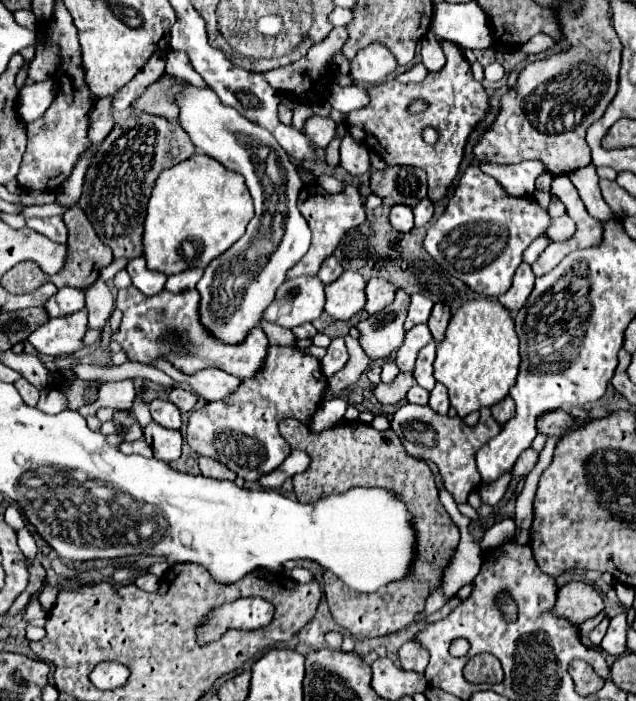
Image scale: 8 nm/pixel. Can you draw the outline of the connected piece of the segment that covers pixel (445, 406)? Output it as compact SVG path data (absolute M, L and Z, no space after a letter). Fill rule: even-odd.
M435 384L435 388L431 390L431 398L429 398L429 406L439 412L439 414L447 414L449 410L449 398L447 398L447 388L443 384Z

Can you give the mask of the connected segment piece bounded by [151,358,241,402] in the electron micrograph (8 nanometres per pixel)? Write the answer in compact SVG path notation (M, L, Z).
M163 358L155 360L151 365L165 372L175 382L189 384L191 390L207 402L223 400L227 394L231 394L239 386L239 380L241 380L237 376L231 376L231 374L219 370L219 368L207 368L193 376L185 376Z

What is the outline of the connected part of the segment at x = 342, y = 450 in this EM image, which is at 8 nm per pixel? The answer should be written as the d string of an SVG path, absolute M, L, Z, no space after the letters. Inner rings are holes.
M281 420L279 434L291 448L305 450L311 456L311 466L303 474L293 476L293 488L299 502L313 504L323 496L347 492L355 486L385 488L393 492L395 498L403 500L413 516L419 552L415 552L411 572L405 576L405 580L391 582L373 594L363 594L349 590L333 572L323 570L323 590L333 620L355 640L385 636L415 622L415 618L425 610L425 600L429 592L437 588L441 572L459 542L459 528L451 522L447 510L439 502L439 490L429 466L423 460L411 458L393 430L377 432L363 422L347 422L345 426L313 434L305 430L299 420Z

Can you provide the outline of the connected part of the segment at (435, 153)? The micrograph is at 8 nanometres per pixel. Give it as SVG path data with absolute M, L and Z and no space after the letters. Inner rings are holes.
M445 40L441 42L441 48L447 62L439 72L429 72L423 82L415 84L387 80L383 84L371 86L367 90L369 104L345 114L345 124L351 138L369 148L373 154L381 156L387 166L411 164L423 168L429 178L429 198L433 202L447 196L447 190L459 174L459 164L463 162L463 152L471 132L491 110L487 92L481 82L475 82L471 64L463 58L461 48ZM413 98L423 98L429 102L429 108L423 114L409 116L407 106ZM423 128L437 130L439 136L435 144L427 144L423 140Z

